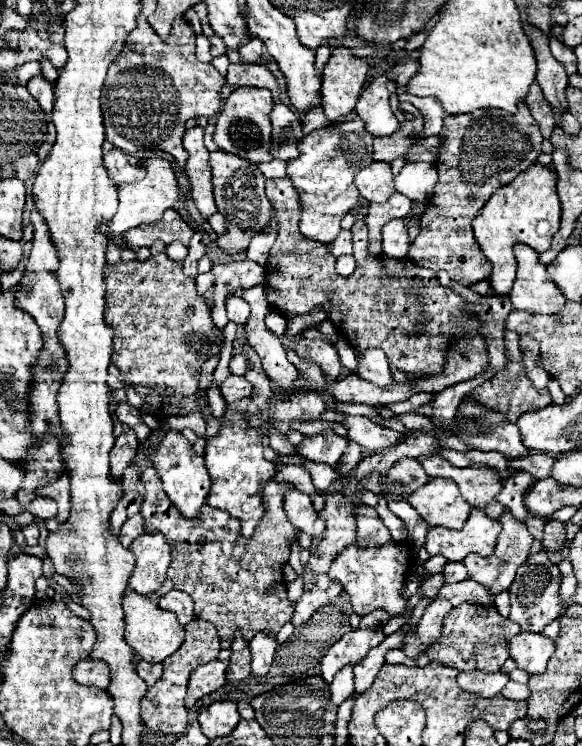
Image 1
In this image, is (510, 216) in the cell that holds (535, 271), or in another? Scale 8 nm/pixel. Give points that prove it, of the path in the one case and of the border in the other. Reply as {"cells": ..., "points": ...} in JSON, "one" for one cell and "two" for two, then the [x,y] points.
{"cells":"two","points":[[509,296],[516,280],[518,268],[514,247],[518,243],[529,245],[539,256]]}

